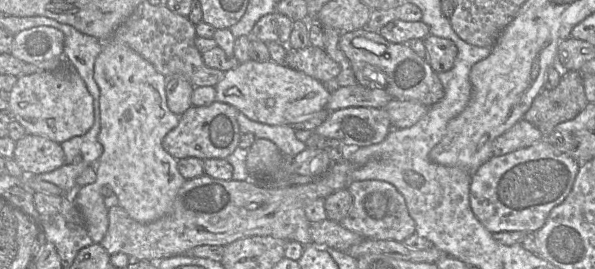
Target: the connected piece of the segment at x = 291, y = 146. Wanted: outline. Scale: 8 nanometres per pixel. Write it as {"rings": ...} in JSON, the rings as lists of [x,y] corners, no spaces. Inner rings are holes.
{"rings":[[[237,112],[236,118],[242,134],[252,133],[256,138],[272,141],[285,157],[293,158],[307,147],[297,139],[295,130],[290,125],[260,123],[249,119],[242,112]]]}

